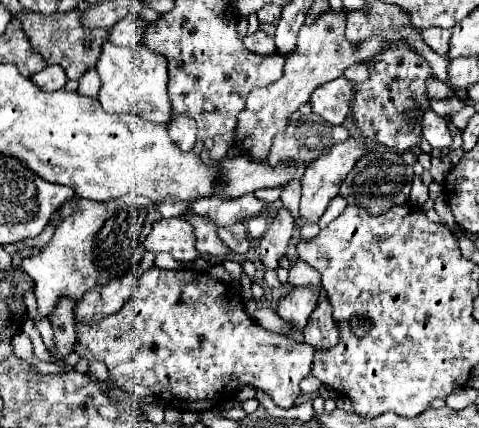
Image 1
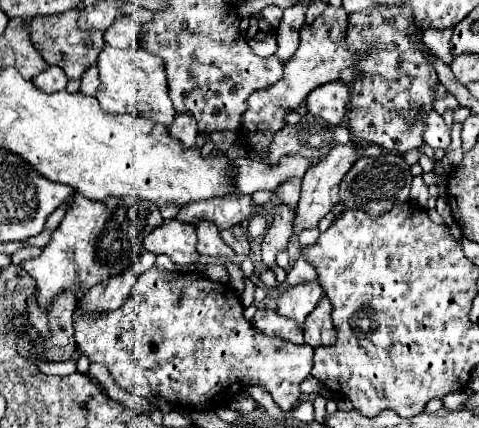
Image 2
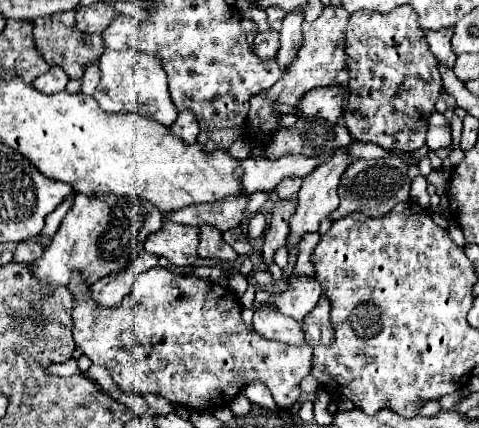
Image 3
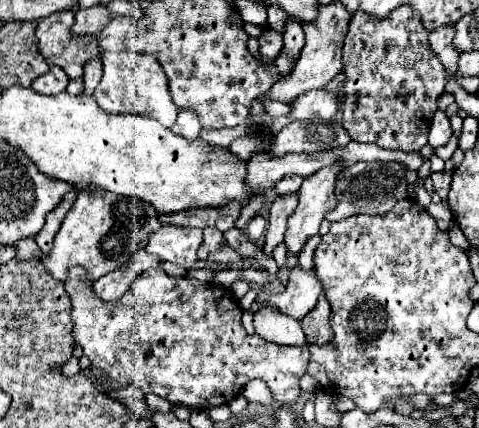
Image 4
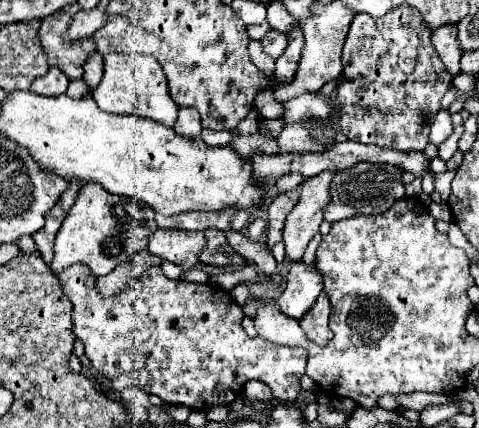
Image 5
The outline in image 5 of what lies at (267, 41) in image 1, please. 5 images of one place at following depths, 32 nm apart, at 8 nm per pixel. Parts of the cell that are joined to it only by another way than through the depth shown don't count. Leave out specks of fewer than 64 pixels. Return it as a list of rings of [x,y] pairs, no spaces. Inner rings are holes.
[[[276,30],[268,32],[268,34],[262,38],[262,48],[264,48],[264,52],[270,54],[272,58],[280,58],[280,56],[284,54],[286,46],[288,46],[288,36],[284,36],[284,34],[276,32]]]

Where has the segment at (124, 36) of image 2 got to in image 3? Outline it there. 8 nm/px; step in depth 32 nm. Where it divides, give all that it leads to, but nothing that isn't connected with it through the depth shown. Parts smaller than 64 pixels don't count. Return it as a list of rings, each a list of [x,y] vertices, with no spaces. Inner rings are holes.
[[[116,16],[100,36],[106,48],[124,50],[128,46],[128,16]]]

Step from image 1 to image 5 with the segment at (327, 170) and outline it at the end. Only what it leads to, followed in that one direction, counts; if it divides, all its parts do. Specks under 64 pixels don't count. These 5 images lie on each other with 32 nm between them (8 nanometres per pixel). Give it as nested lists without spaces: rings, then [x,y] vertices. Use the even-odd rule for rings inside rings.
[[[322,172],[320,176],[306,178],[298,204],[286,216],[282,242],[290,262],[298,262],[308,242],[314,238],[314,234],[318,234],[324,220],[324,208],[328,206],[328,184],[332,176],[334,172]]]

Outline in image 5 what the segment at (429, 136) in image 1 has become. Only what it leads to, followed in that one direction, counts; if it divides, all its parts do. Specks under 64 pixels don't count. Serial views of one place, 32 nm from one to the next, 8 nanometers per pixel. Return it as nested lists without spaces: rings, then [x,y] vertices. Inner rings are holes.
[[[440,110],[434,116],[434,122],[432,122],[430,142],[436,144],[436,146],[440,146],[450,134],[452,134],[452,118],[450,118],[450,112],[448,110]]]

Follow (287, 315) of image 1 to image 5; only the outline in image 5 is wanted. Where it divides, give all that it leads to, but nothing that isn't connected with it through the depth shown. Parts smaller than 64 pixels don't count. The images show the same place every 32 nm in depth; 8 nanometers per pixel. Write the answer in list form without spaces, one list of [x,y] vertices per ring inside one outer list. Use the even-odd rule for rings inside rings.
[[[296,262],[288,272],[286,290],[278,298],[278,306],[284,314],[300,320],[308,308],[316,302],[318,294],[322,292],[322,274],[316,266],[306,266]]]

